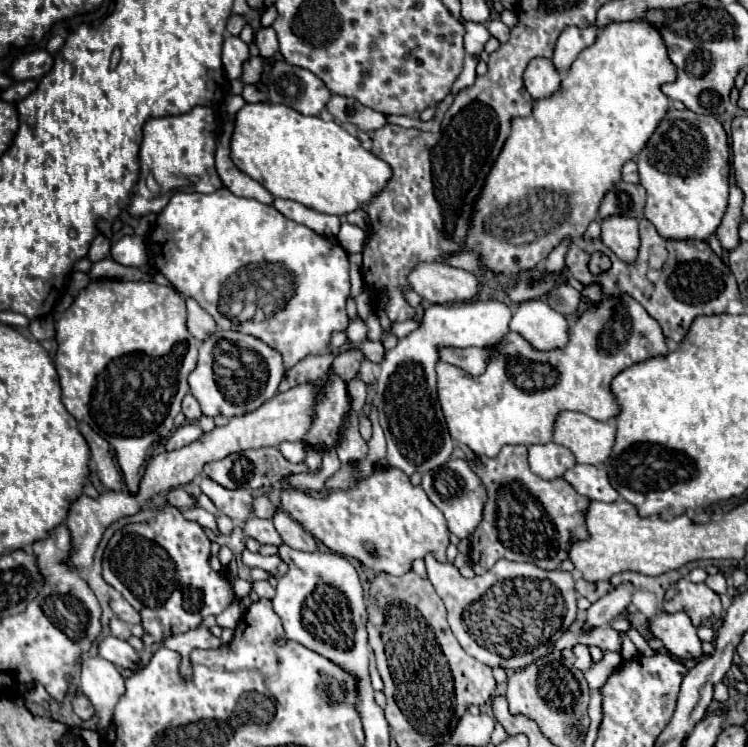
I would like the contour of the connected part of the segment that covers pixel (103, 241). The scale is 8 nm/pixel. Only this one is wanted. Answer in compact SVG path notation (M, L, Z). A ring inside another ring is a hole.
M99 233L94 239L94 243L90 245L90 251L88 251L88 259L90 261L100 261L104 257L110 257L111 242L105 235Z

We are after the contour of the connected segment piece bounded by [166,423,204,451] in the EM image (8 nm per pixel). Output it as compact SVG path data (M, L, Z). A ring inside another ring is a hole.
M186 423L186 425L178 427L178 429L170 435L170 439L166 441L166 451L180 449L180 447L184 447L184 445L196 441L198 437L202 437L202 433L204 433L204 431L202 431L198 425L194 425L194 423Z

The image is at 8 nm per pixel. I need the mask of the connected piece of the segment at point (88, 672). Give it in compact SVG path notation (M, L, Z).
M98 655L84 657L80 665L80 689L96 709L98 731L104 731L110 725L118 697L124 691L124 677L114 663Z

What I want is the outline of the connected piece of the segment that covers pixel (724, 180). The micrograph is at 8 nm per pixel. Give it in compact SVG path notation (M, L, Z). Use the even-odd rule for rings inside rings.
M674 107L662 117L646 147L638 153L640 183L648 193L644 215L666 239L708 239L722 221L728 203L730 177L730 147L722 123L712 115L696 115L692 111L678 111Z

